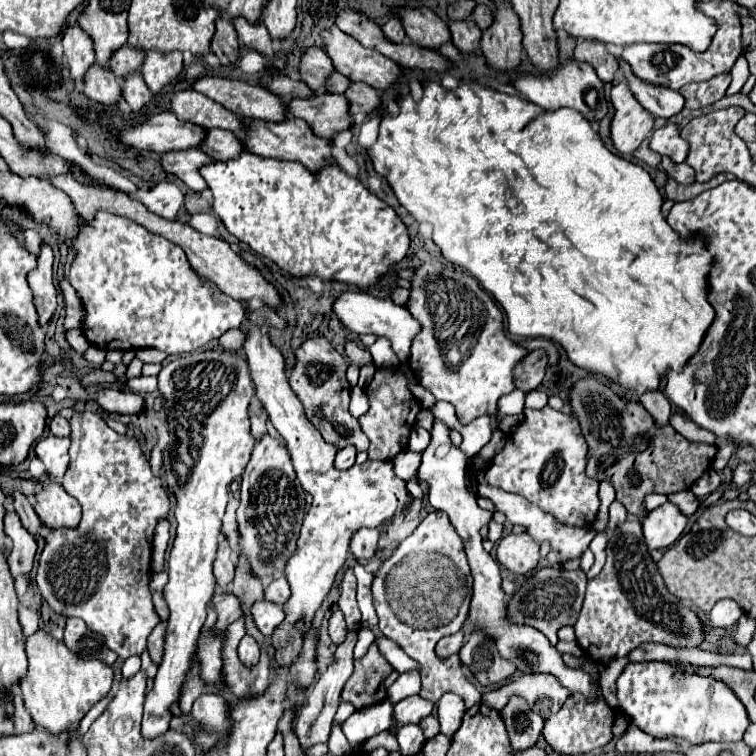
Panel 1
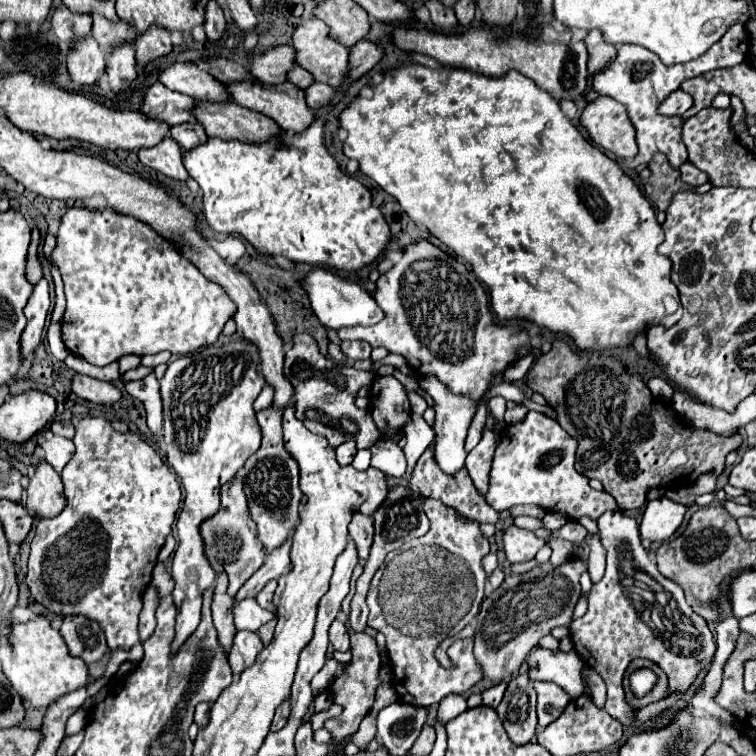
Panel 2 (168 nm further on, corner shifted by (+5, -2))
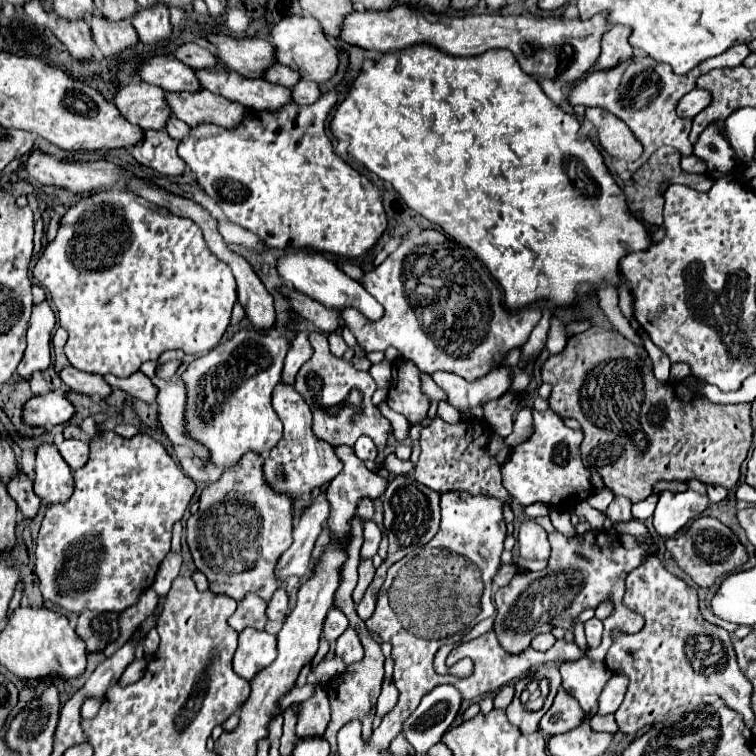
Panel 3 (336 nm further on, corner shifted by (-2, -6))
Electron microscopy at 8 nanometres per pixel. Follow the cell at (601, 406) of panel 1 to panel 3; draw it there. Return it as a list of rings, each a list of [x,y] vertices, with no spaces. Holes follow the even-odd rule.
[[[589,327],[587,331],[579,333],[579,335],[573,335],[567,339],[567,345],[561,353],[557,355],[549,355],[549,359],[543,363],[541,367],[541,381],[543,383],[549,383],[553,389],[551,389],[551,395],[549,395],[549,407],[561,415],[561,417],[571,417],[575,421],[579,421],[581,425],[581,431],[585,435],[583,443],[581,443],[581,457],[583,457],[583,465],[593,473],[597,471],[601,475],[601,479],[605,481],[605,487],[611,489],[615,495],[623,495],[627,499],[631,499],[631,503],[637,503],[637,501],[643,501],[651,495],[655,483],[659,481],[685,481],[689,483],[691,479],[699,479],[703,481],[705,485],[721,485],[725,489],[733,489],[737,485],[737,479],[739,479],[739,469],[741,469],[741,463],[747,459],[747,451],[751,447],[751,403],[741,403],[741,405],[715,405],[703,397],[699,397],[697,393],[693,393],[689,387],[685,387],[683,383],[659,383],[655,377],[653,377],[653,371],[651,371],[651,359],[647,355],[647,351],[643,347],[637,347],[633,345],[631,341],[627,341],[623,335],[619,335],[617,331],[607,331],[607,329],[601,329],[601,327]]]

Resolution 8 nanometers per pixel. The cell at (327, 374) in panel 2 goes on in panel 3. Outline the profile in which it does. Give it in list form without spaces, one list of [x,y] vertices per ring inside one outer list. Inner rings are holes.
[[[309,333],[309,343],[313,347],[313,357],[301,365],[295,379],[295,389],[303,393],[303,399],[309,403],[313,411],[315,435],[331,445],[349,445],[349,447],[353,447],[361,435],[367,435],[373,439],[377,451],[383,451],[391,423],[379,413],[377,405],[371,403],[371,395],[377,389],[373,377],[365,371],[355,369],[353,363],[333,357],[325,333]]]

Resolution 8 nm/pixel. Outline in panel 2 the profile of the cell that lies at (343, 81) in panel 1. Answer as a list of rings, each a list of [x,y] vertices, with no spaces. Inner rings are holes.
[[[292,67],[288,73],[286,73],[286,79],[290,83],[294,83],[298,89],[304,89],[308,87],[308,83],[312,83],[314,79],[310,75],[306,75],[306,71],[302,67]]]

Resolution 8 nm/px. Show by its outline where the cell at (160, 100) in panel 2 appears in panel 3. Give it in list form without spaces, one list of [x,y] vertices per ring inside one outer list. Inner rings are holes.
[[[141,81],[121,87],[115,105],[129,123],[143,129],[165,129],[167,121],[173,117],[165,101],[165,91]]]

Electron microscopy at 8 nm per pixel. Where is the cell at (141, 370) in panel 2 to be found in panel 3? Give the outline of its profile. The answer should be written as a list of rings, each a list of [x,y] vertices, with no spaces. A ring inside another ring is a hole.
[[[173,360],[165,364],[159,365],[156,371],[157,377],[163,379],[170,378],[175,374],[181,363],[181,360]]]

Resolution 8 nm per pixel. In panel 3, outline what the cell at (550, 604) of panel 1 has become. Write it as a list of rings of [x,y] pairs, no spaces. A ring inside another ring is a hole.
[[[555,531],[549,535],[549,543],[551,559],[547,569],[537,573],[517,573],[507,587],[497,589],[497,593],[493,595],[497,607],[493,631],[505,651],[525,651],[535,635],[553,629],[553,621],[577,617],[583,611],[583,601],[585,607],[597,607],[597,603],[605,597],[611,597],[617,607],[617,629],[621,629],[623,633],[637,633],[643,627],[643,617],[633,613],[631,609],[627,611],[627,607],[621,603],[621,597],[625,593],[625,575],[641,563],[647,551],[627,551],[619,541],[615,541],[615,549],[609,549],[605,531],[599,531],[599,535],[595,531],[589,531],[577,537],[565,537]]]

